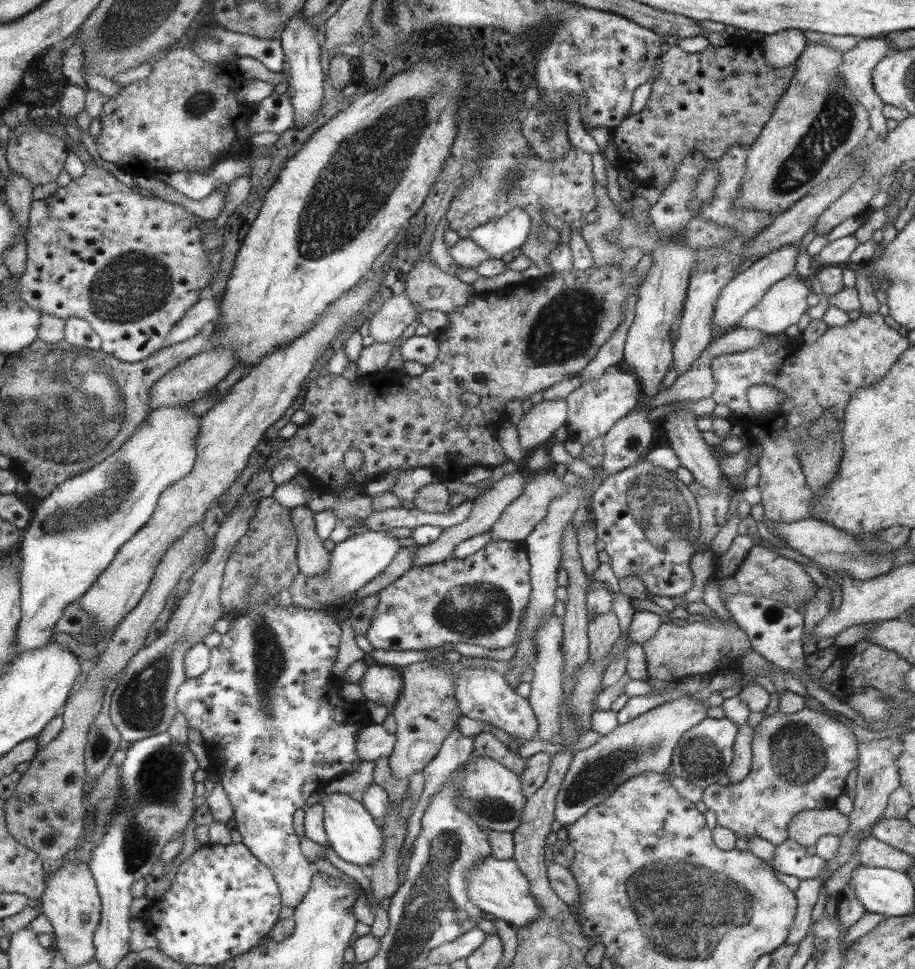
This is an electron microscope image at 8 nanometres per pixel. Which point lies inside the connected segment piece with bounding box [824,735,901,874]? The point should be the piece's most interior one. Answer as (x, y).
(876, 777)

